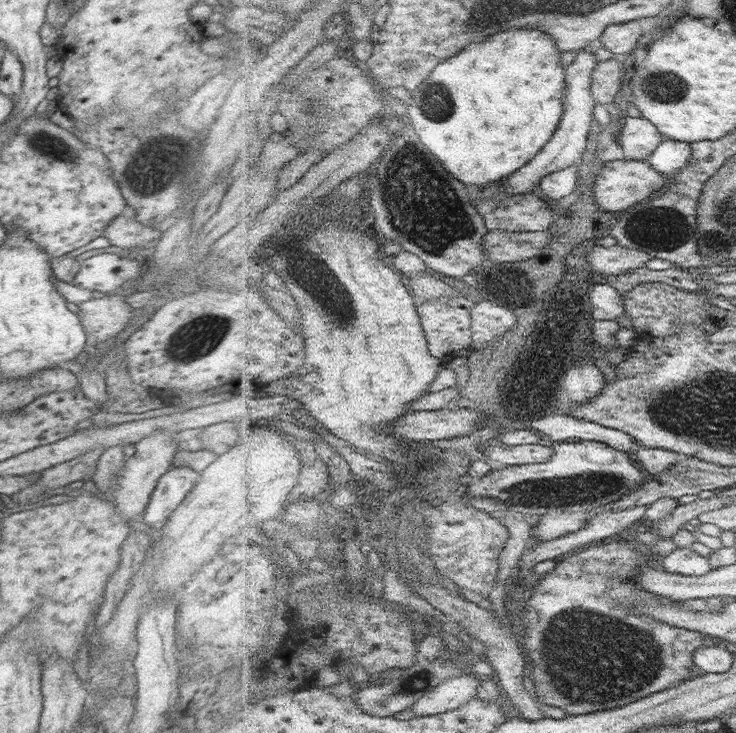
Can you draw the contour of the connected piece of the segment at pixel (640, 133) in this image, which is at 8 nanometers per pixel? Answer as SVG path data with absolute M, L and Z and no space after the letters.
M644 116L627 117L618 137L626 158L642 162L648 161L665 139L665 134Z

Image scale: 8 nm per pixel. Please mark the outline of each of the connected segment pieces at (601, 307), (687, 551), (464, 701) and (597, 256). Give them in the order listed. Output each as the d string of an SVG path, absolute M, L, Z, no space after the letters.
M598 283L592 286L590 296L594 304L594 319L616 321L616 318L622 318L626 314L625 297L622 298L618 288L608 283Z
M690 547L678 548L661 559L663 562L662 568L672 573L687 576L704 576L712 571L708 557L696 554Z
M469 671L447 680L415 704L414 715L434 716L470 704L478 696L482 678Z
M620 244L611 247L596 246L588 253L586 268L607 276L625 274L626 270L635 270L646 266L653 256L642 249L628 248Z

